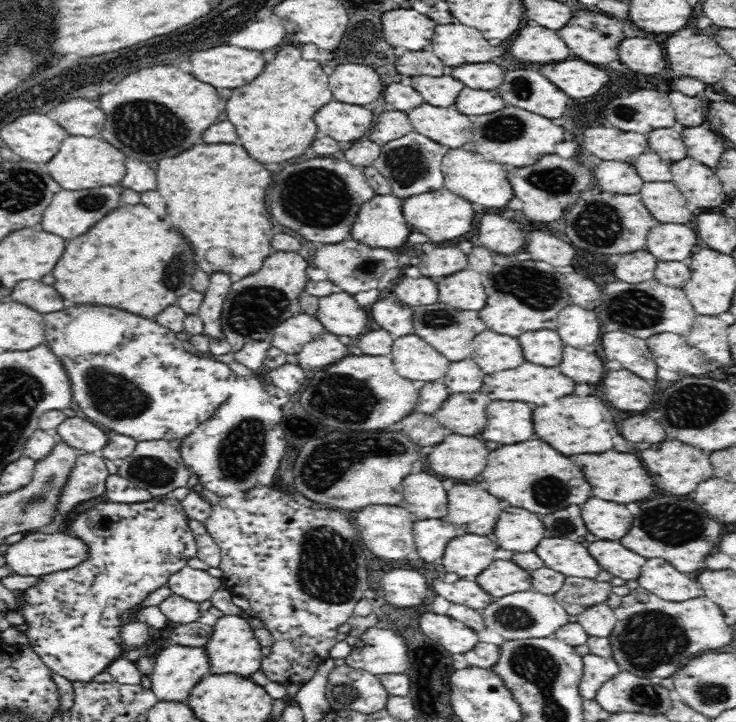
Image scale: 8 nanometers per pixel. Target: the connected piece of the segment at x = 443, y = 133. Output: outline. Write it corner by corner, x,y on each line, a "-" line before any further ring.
421,104
406,113
414,130
448,149
461,148
473,141
470,117
454,108

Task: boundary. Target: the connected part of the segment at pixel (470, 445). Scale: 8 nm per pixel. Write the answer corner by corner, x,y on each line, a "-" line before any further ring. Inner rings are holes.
450,434
444,438
444,442
434,446
434,450
428,454
428,462
430,468
442,476
472,480
484,470
488,452
490,450
482,440

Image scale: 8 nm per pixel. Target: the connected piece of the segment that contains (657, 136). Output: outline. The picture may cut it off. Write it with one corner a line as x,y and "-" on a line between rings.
678,127
657,128
647,135
649,149
658,154
662,160
677,162
687,158
687,149

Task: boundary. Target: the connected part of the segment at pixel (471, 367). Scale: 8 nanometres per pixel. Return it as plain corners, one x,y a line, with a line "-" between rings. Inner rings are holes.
468,358
451,362
441,380
452,394
475,393
480,390
485,374
474,359

